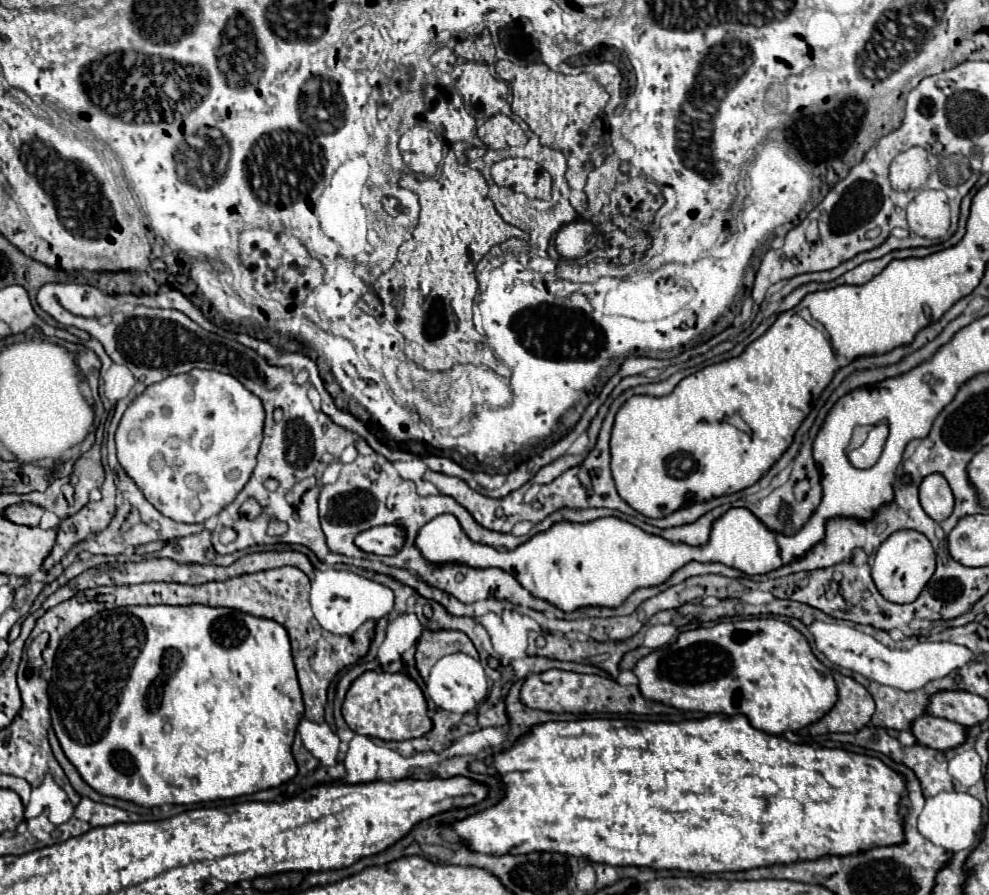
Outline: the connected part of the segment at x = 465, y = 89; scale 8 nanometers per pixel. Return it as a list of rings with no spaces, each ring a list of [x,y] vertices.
[[[462,61],[454,69],[454,85],[464,99],[466,111],[476,119],[478,125],[482,125],[486,119],[490,119],[506,107],[508,85],[498,81],[490,73],[488,65]]]

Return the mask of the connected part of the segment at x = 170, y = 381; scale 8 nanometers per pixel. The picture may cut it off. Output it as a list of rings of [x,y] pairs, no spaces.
[[[192,369],[190,373],[166,377],[166,381],[150,385],[150,389],[130,403],[116,431],[118,461],[162,515],[182,523],[202,523],[232,503],[250,479],[262,443],[262,427],[262,403],[238,379]]]

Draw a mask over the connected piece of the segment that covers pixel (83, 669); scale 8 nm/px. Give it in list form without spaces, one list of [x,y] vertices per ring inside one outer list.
[[[136,605],[136,607],[118,607],[118,609],[102,611],[92,619],[84,621],[82,625],[78,625],[76,633],[72,631],[62,639],[54,657],[48,695],[50,695],[52,727],[66,757],[78,769],[80,777],[100,795],[118,797],[142,807],[160,807],[166,803],[192,805],[192,803],[208,803],[218,799],[234,799],[264,789],[280,787],[282,783],[290,781],[298,771],[296,761],[292,757],[292,741],[296,735],[296,727],[304,715],[304,703],[290,653],[288,633],[280,623],[270,619],[260,619],[228,607],[208,607],[208,605],[188,605],[188,607]]]

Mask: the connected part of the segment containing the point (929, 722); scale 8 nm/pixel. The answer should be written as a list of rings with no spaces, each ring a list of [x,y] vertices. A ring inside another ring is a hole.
[[[930,713],[918,717],[914,721],[912,733],[918,737],[920,745],[928,745],[936,751],[956,749],[968,739],[968,729],[954,721],[946,721],[942,717],[932,717]]]

